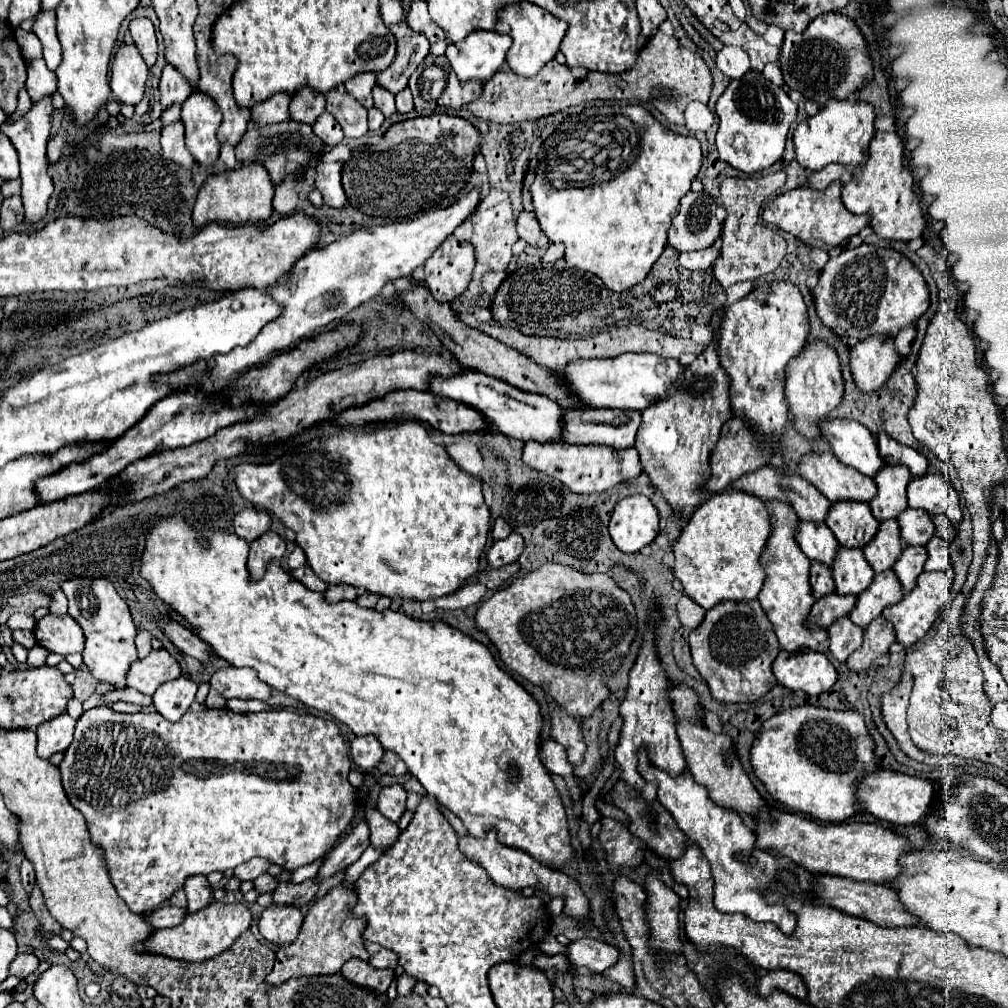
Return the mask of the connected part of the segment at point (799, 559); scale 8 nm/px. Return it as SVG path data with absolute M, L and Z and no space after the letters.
M771 499L767 501L769 513L771 513L771 535L769 541L763 549L761 555L761 567L765 571L765 583L759 593L759 603L763 611L767 613L769 621L775 627L777 639L783 649L789 653L801 651L801 649L817 649L821 641L827 639L827 631L809 631L803 627L805 617L809 615L815 599L811 595L811 585L809 585L809 567L811 563L803 555L797 543L797 527L799 527L799 517L795 517L795 509L787 501Z

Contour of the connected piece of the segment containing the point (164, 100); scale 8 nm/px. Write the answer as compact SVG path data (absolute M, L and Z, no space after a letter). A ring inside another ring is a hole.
M167 65L163 69L159 91L161 91L161 107L163 109L167 109L171 105L181 105L191 95L189 83L183 79L183 75L173 65Z

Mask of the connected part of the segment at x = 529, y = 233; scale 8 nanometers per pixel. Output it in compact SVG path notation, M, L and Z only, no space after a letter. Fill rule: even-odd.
M527 211L519 213L519 217L517 217L517 233L519 233L521 239L525 239L533 247L545 247L549 243L549 239L539 229L535 215L527 213Z

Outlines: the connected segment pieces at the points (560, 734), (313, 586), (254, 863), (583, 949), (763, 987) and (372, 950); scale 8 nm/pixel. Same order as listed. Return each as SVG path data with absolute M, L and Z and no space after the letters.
M549 703L549 715L551 715L551 723L553 723L551 737L567 749L569 763L573 767L579 767L583 763L583 755L585 755L585 741L583 741L579 723L573 717L569 717L567 713L563 713L563 709L555 703Z
M303 565L303 567L295 569L295 571L291 571L291 577L295 577L299 583L303 583L303 585L305 585L307 589L311 589L311 591L323 593L323 591L327 589L327 583L325 583L323 579L319 579L309 565Z
M257 857L257 859L251 859L239 867L235 867L235 877L239 877L241 881L247 881L247 879L257 879L259 875L263 875L271 865L267 865L267 861L263 861L263 857Z
M583 937L565 945L567 959L573 965L585 965L595 973L603 973L611 965L615 965L619 953L613 945L605 941L595 941L591 937Z
M777 969L777 971L769 971L765 977L761 977L759 981L759 995L767 997L769 989L781 989L801 1001L807 999L807 987L803 985L803 979L797 973L785 971L785 969Z
M367 941L367 951L369 951L369 963L377 969L397 969L397 953L391 953L389 949L383 949L381 945L369 943Z

